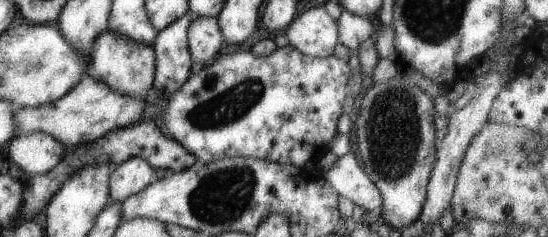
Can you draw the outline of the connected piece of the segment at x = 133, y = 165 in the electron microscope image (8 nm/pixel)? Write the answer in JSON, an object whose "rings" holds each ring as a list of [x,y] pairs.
{"rings":[[[131,157],[113,168],[108,176],[109,199],[117,202],[145,188],[154,180],[154,170],[147,161]]]}

